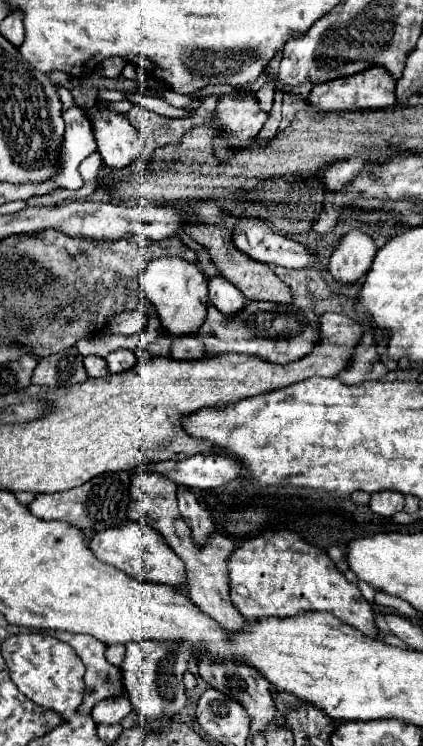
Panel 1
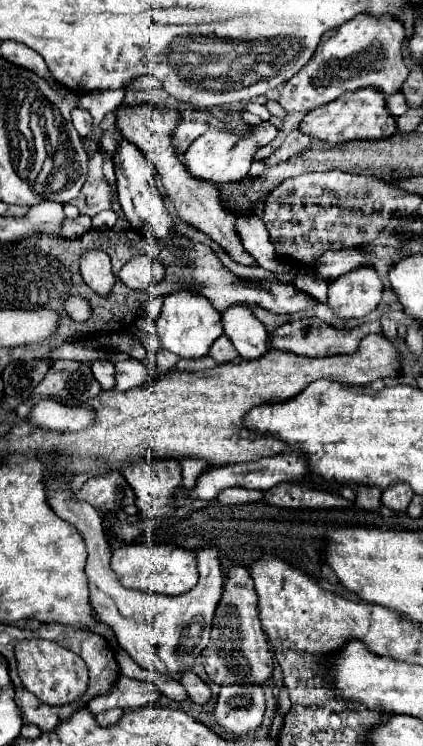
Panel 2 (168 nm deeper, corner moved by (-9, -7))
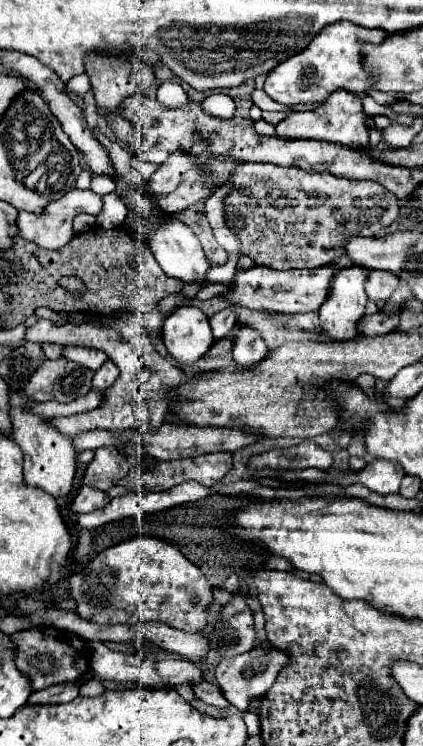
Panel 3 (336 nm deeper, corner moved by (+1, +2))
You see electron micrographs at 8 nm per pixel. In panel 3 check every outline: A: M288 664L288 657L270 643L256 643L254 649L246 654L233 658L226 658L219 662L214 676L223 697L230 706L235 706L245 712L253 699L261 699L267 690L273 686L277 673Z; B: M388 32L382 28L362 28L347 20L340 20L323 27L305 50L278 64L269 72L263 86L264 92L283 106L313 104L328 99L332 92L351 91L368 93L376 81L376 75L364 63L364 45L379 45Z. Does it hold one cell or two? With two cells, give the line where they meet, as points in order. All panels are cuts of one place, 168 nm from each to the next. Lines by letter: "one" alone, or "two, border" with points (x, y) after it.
A: one
B: one

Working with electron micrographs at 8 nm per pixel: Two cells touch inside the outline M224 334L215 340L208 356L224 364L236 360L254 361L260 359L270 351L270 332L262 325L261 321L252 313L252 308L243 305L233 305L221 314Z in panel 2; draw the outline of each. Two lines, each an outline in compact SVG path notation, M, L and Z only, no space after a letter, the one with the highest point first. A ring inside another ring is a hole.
M233 305L221 314L224 334L237 349L240 360L254 361L270 351L270 332L252 313L252 308Z
M221 334L221 336L215 340L208 356L221 364L236 362L236 360L240 358L237 349L235 349L233 343L231 343L225 334Z

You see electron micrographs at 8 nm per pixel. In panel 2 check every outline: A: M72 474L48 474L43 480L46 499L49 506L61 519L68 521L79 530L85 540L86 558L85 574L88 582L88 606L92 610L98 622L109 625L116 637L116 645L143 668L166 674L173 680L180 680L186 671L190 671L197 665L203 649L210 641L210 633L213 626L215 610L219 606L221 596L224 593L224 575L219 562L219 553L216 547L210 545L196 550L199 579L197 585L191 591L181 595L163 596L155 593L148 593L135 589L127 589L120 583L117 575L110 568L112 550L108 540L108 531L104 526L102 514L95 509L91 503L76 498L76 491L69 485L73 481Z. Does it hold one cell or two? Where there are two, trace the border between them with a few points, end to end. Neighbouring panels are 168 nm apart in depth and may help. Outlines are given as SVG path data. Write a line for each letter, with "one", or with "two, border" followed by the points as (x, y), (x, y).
A: one

